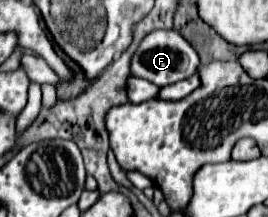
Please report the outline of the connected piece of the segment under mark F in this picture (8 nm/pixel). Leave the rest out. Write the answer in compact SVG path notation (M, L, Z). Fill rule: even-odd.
M176 30L150 32L144 38L144 42L140 44L140 48L134 54L134 58L132 58L132 76L150 80L152 84L156 84L160 88L190 78L192 74L198 72L198 68L200 68L198 54L194 52L194 48Z

